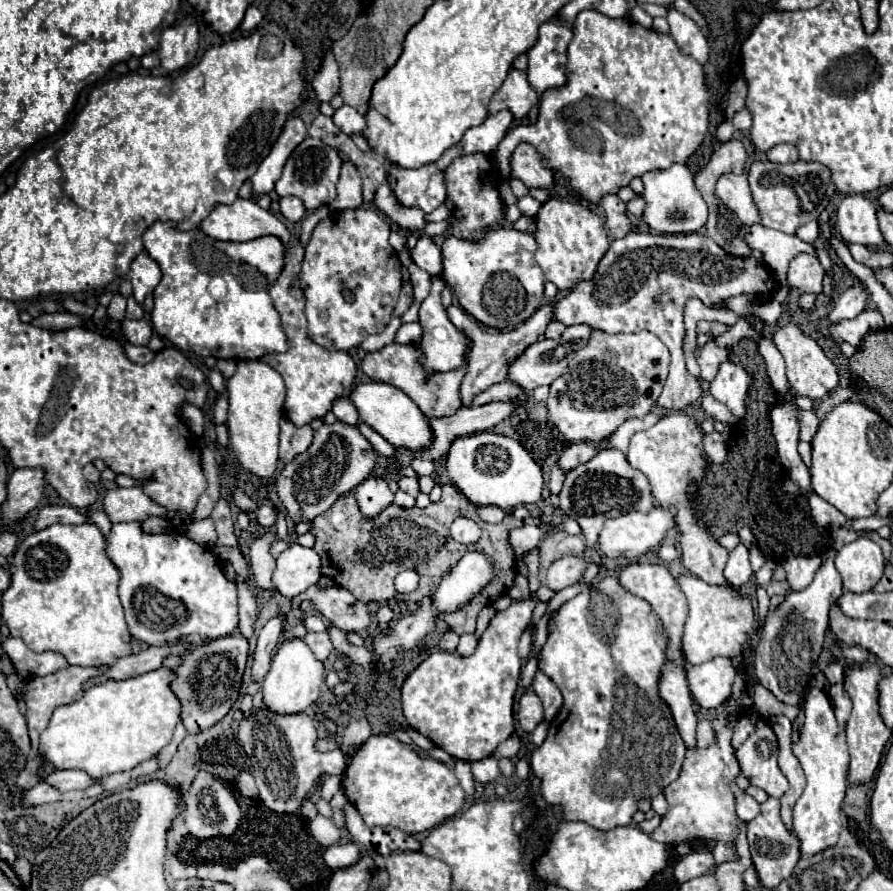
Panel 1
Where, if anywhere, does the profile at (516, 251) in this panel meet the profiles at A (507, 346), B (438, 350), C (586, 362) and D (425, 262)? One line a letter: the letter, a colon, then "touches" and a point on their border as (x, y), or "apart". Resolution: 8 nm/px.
A: touches (493, 328)
B: touches (441, 279)
C: apart
D: touches (441, 261)

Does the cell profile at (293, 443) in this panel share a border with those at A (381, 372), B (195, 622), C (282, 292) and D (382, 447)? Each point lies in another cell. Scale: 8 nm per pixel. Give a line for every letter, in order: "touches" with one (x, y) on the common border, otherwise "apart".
A: apart
B: apart
C: touches (294, 424)
D: apart

